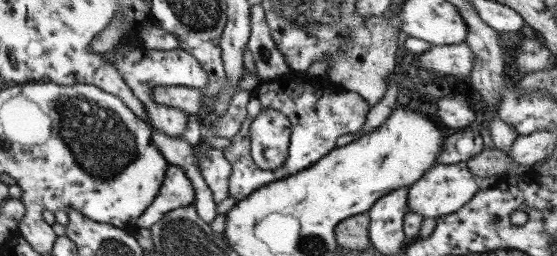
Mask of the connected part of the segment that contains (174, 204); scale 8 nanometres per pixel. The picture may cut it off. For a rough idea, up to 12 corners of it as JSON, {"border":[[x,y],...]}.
{"border":[[168,164],[153,202],[137,217],[150,229],[165,213],[192,204],[183,168]]}

